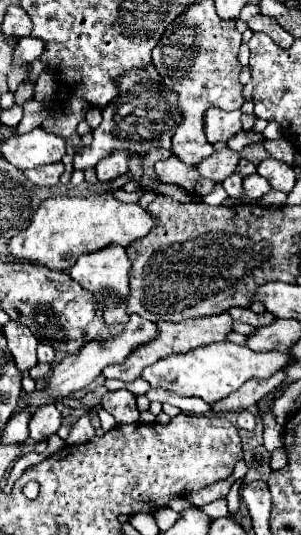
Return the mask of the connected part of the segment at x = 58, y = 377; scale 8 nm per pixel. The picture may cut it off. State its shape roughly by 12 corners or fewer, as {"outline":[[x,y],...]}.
{"outline":[[130,315],[124,331],[64,357],[44,393],[26,393],[36,411],[90,385],[106,365],[158,337],[158,325]]}

